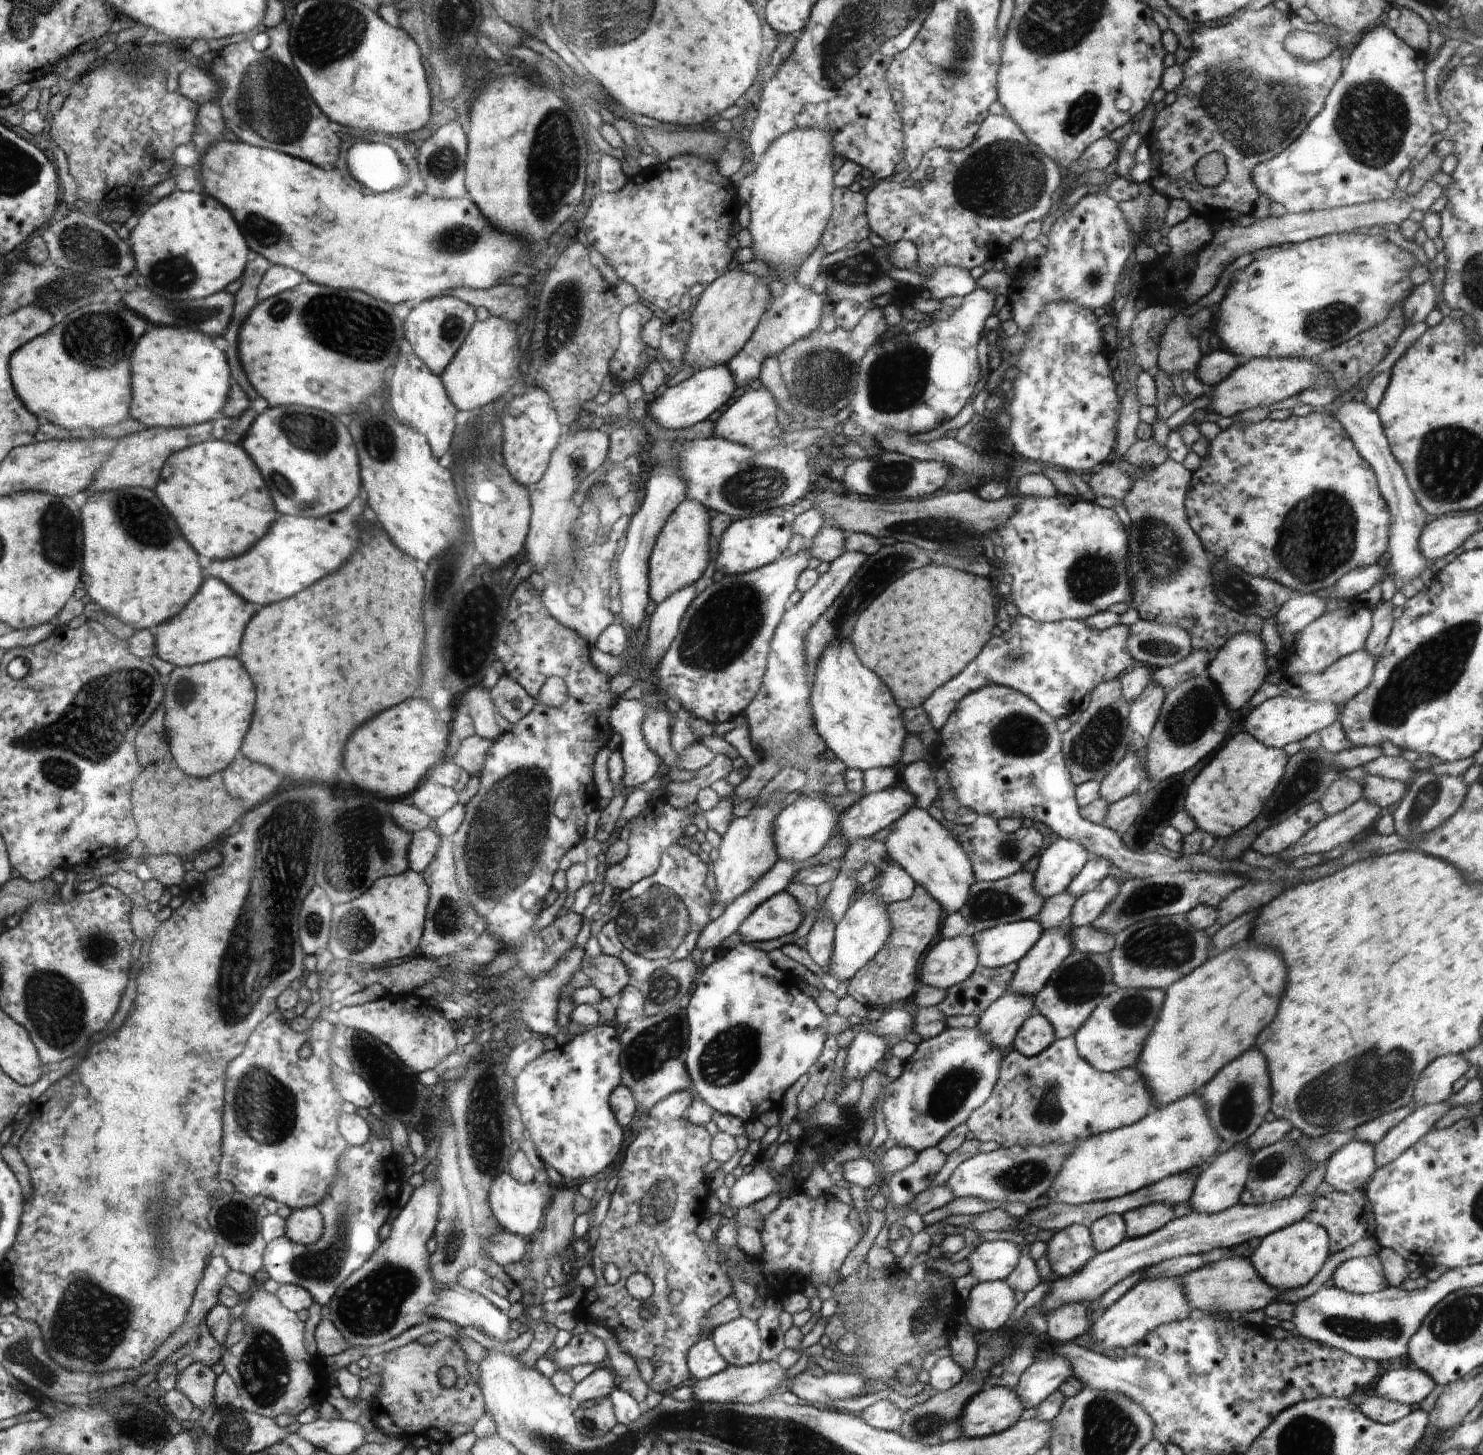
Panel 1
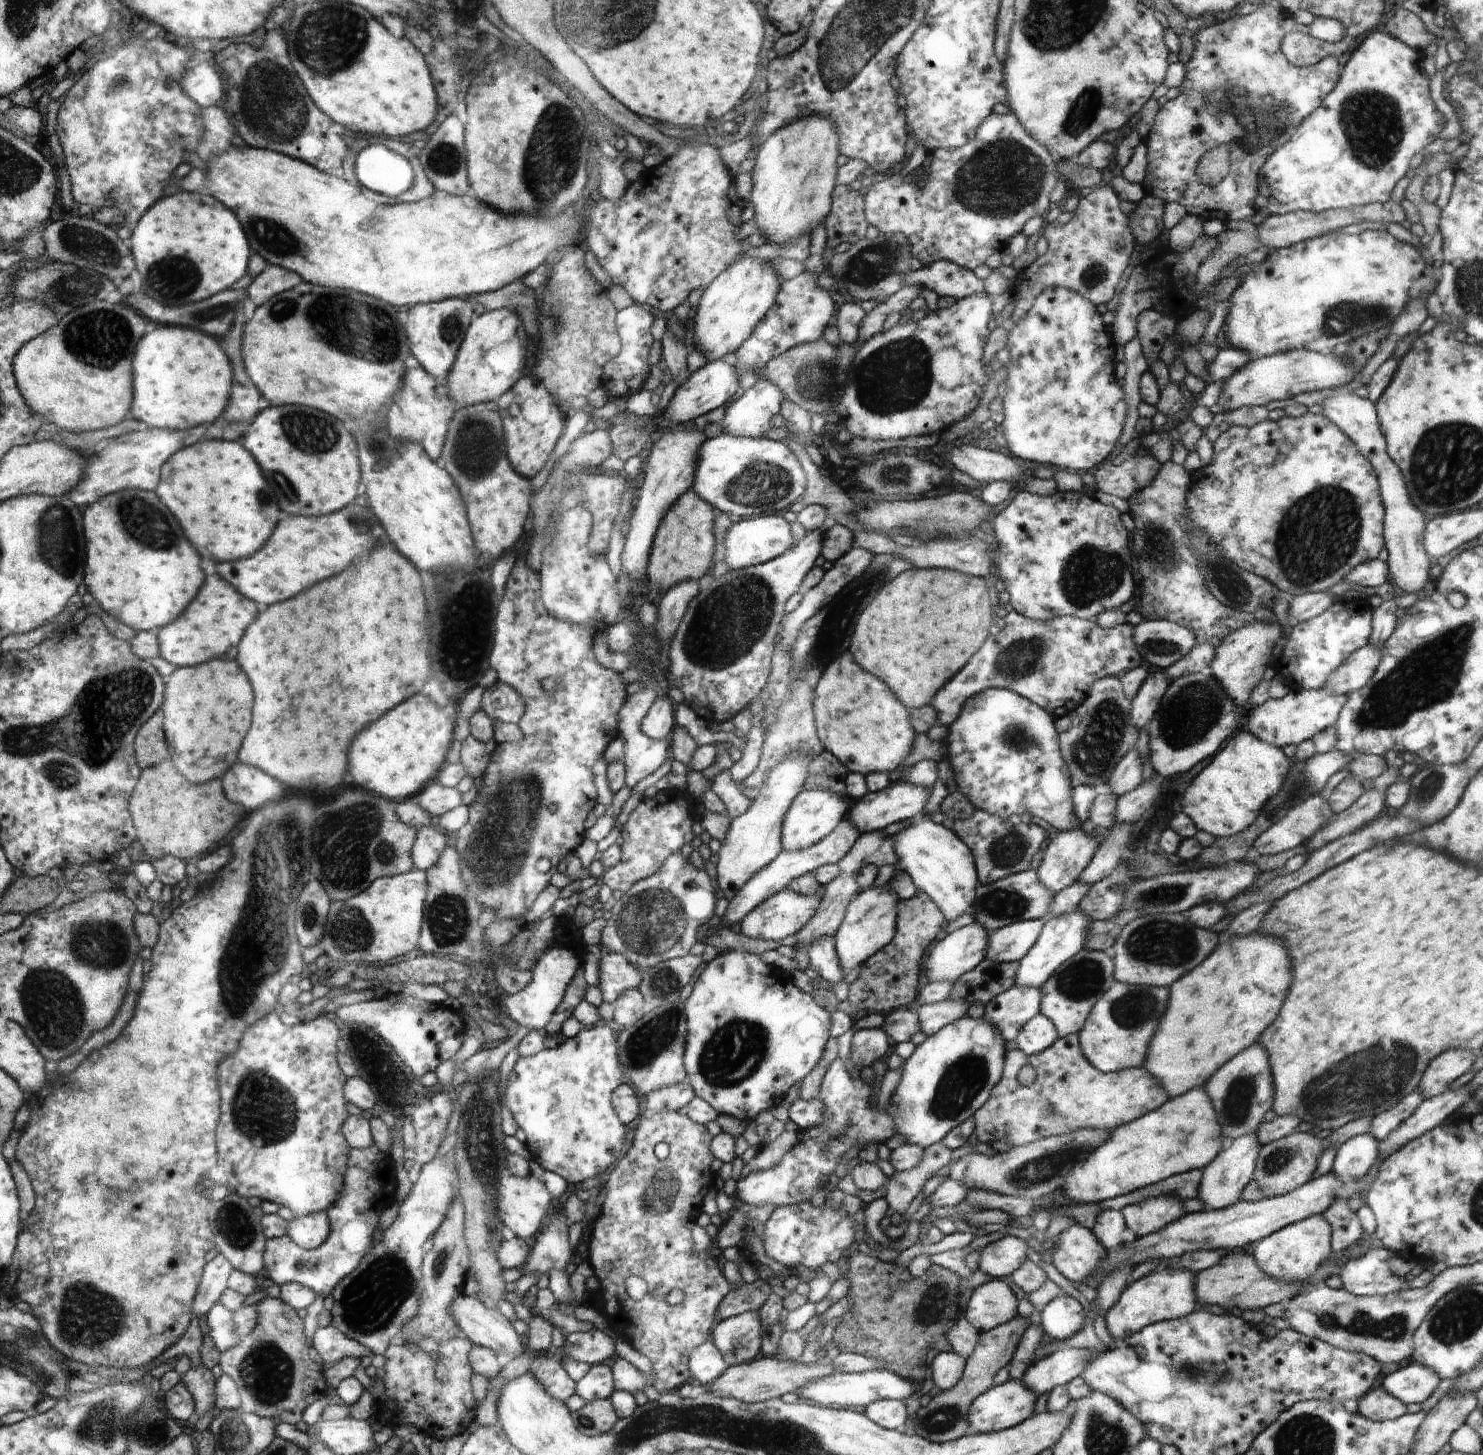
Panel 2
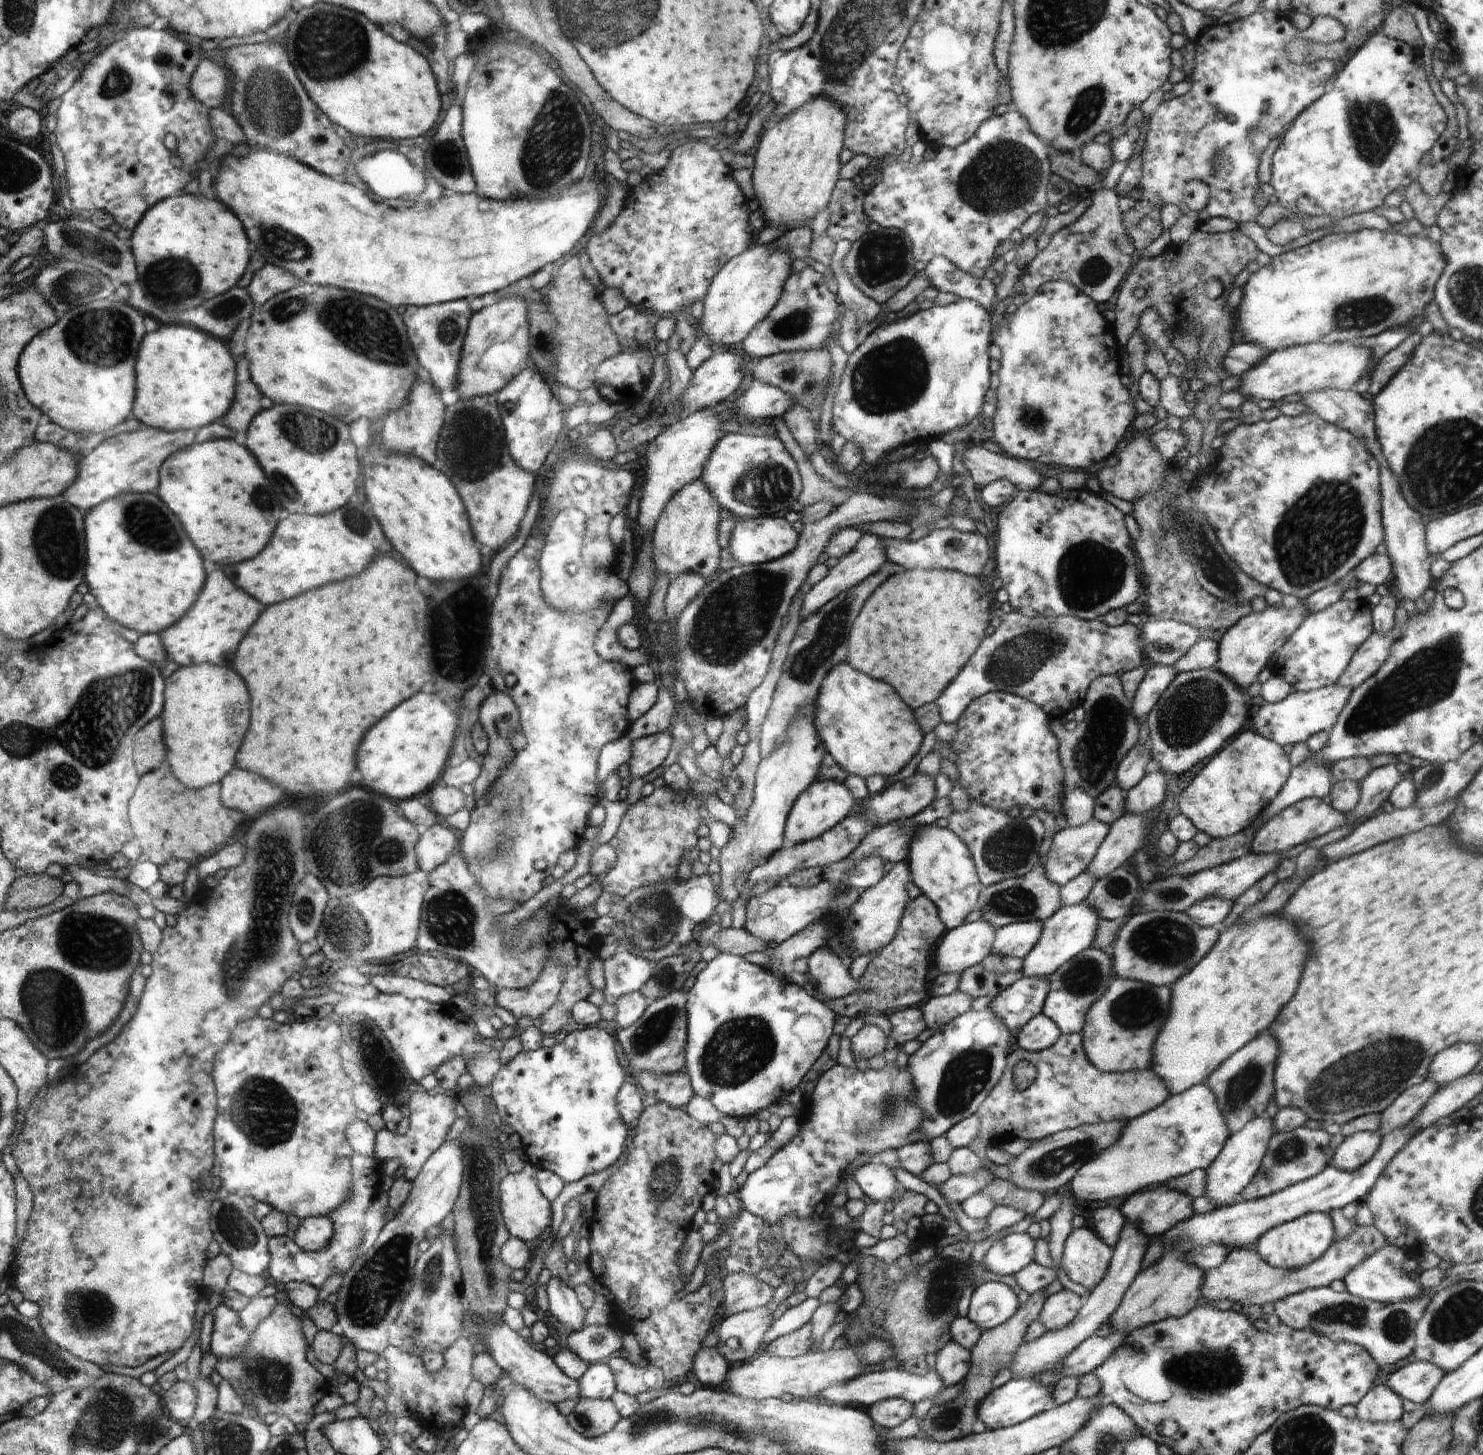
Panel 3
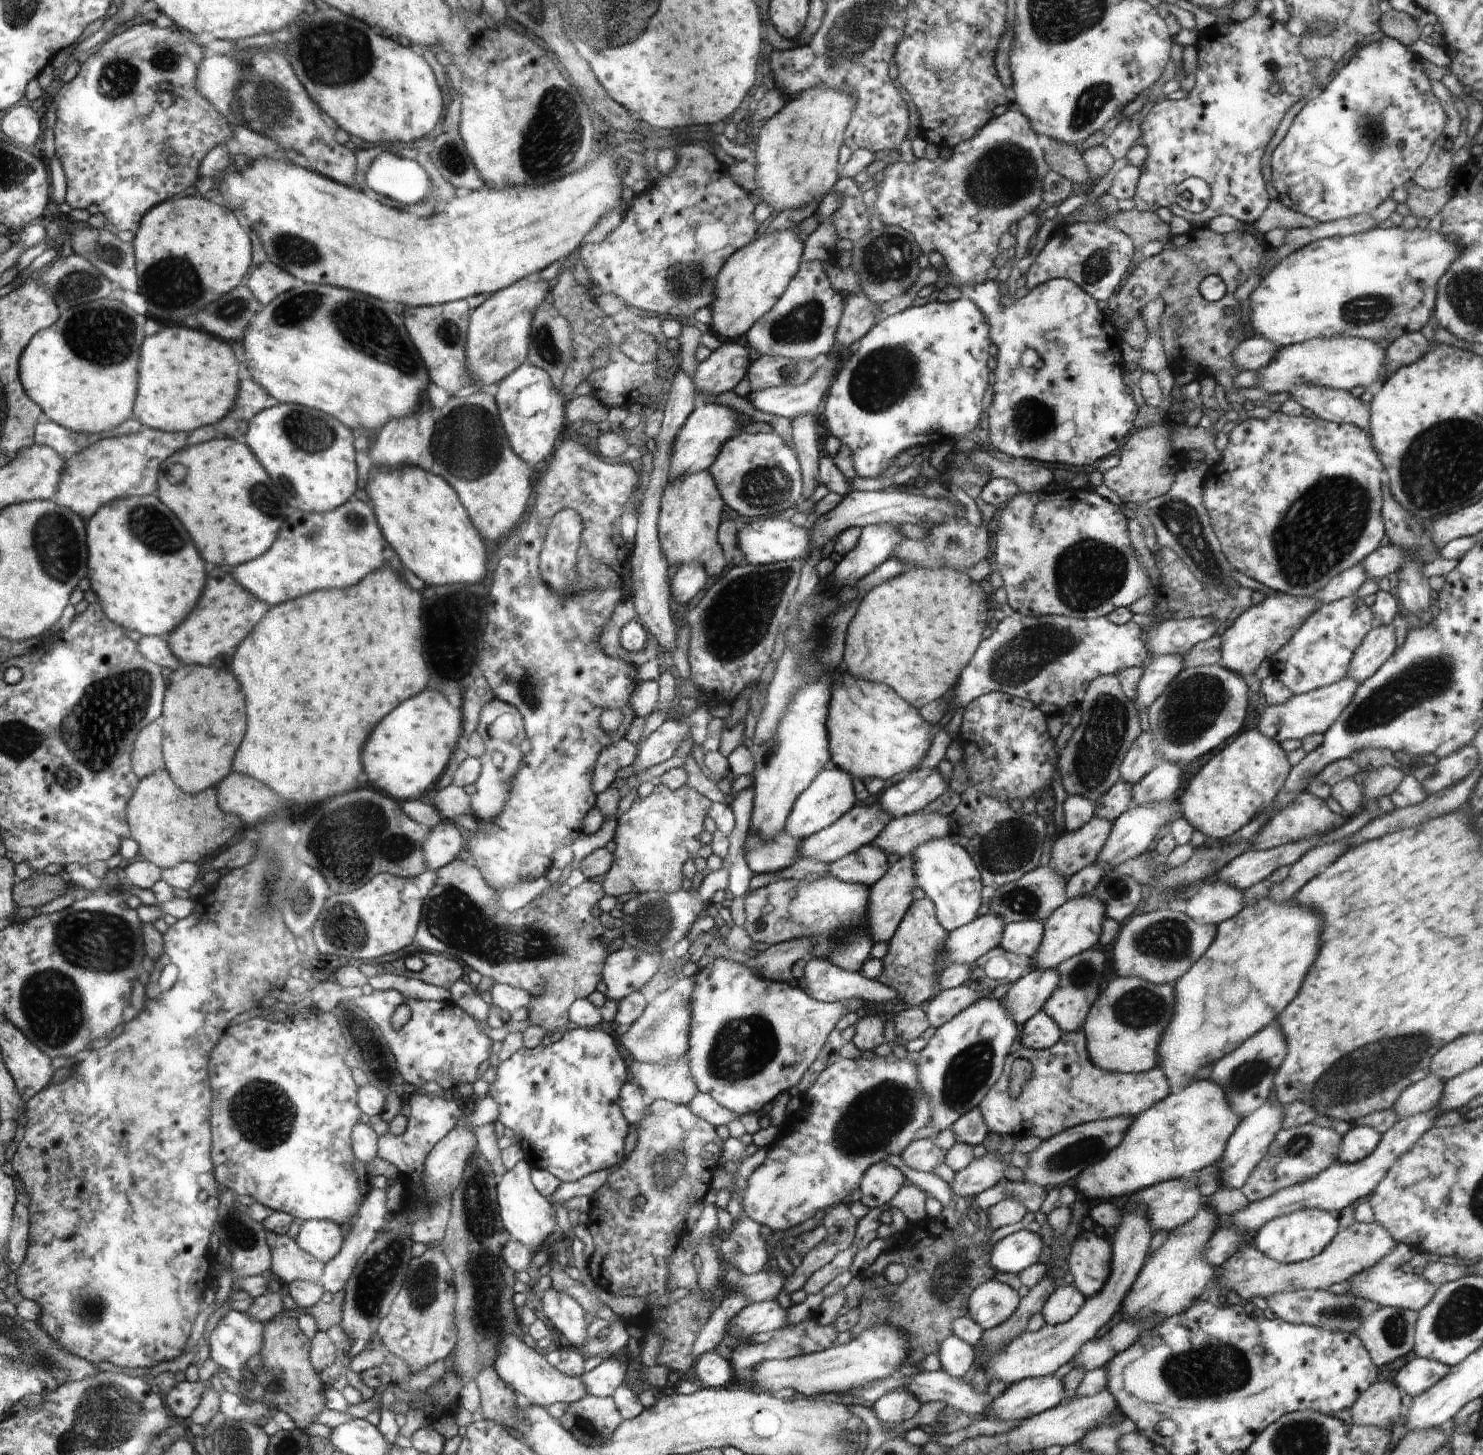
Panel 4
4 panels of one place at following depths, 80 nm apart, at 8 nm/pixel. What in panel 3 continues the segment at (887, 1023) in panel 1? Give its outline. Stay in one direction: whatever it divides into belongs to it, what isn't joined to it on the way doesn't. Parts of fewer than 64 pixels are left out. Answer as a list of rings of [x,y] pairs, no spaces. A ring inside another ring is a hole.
[[[920,1006],[898,1010],[889,1019],[892,1027],[889,1040],[897,1047],[915,1040],[927,1028]]]

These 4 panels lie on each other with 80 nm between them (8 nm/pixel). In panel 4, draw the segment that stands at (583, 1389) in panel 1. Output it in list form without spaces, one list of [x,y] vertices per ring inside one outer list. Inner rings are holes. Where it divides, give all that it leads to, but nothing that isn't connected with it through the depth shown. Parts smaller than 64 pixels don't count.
[[[610,1356],[598,1364],[594,1370],[584,1373],[582,1378],[587,1384],[588,1395],[612,1397],[623,1384],[627,1366],[623,1357]]]

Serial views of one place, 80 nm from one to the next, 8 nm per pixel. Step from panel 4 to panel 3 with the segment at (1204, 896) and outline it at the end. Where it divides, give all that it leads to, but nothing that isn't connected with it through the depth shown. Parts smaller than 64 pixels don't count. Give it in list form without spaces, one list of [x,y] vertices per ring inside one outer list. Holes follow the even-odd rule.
[[[1212,896],[1188,906],[1185,914],[1200,927],[1213,927],[1228,917],[1233,906],[1232,900]]]

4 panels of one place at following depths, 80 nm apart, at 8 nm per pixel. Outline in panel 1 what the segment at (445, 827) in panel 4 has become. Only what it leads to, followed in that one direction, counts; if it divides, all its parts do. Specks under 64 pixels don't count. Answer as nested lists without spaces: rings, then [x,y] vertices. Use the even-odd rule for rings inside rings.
[[[433,826],[414,833],[411,836],[410,852],[408,853],[410,869],[423,874],[437,857],[436,854],[438,854],[442,840],[443,838],[440,838]]]

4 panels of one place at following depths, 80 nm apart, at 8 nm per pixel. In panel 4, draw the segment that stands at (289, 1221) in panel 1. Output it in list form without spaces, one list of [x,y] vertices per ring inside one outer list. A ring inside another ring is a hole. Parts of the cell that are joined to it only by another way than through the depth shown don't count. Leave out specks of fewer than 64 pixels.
[[[312,1219],[301,1224],[295,1242],[302,1251],[312,1255],[312,1258],[328,1263],[342,1249],[344,1236],[342,1226],[335,1221]]]

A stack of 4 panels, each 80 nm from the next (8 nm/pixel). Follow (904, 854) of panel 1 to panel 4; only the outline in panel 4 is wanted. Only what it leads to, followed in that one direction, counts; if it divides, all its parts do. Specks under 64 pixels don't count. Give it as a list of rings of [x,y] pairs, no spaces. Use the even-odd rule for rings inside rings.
[[[949,836],[944,838],[932,838],[916,848],[916,882],[918,887],[925,893],[935,906],[938,922],[946,932],[954,932],[972,920],[978,918],[978,910],[983,901],[981,892],[980,872],[968,852],[954,844]]]

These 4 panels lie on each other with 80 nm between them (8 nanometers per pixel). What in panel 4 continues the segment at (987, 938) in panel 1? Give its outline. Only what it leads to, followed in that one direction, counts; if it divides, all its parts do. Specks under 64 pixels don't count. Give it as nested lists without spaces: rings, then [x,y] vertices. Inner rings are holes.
[[[1017,921],[1008,923],[999,946],[1007,952],[1029,959],[1038,952],[1038,946],[1044,938],[1044,922],[1042,921]]]

